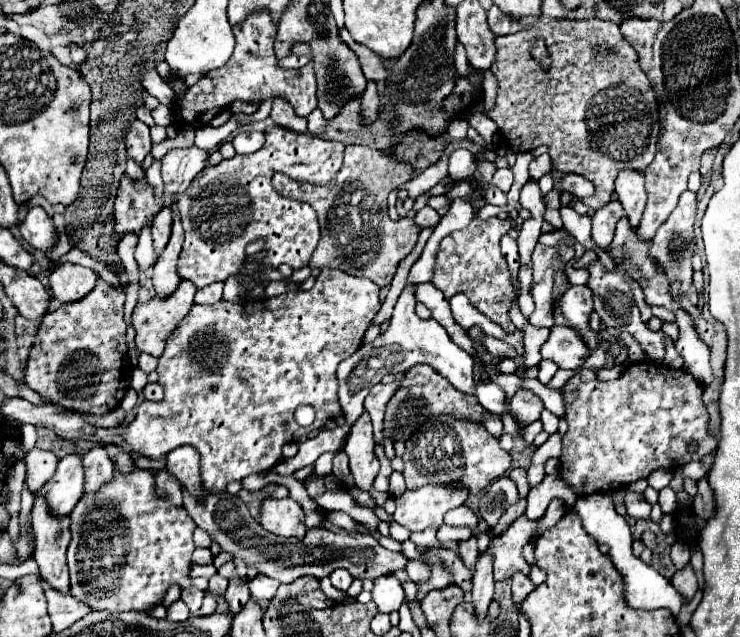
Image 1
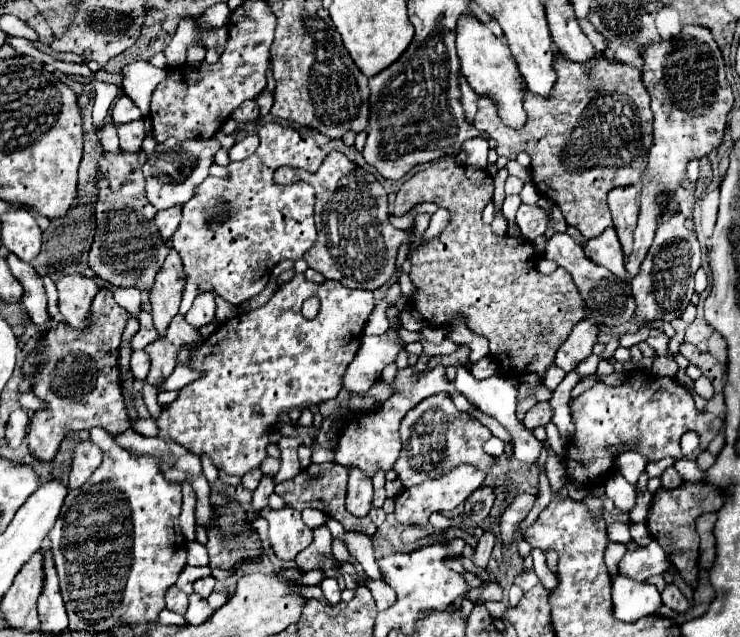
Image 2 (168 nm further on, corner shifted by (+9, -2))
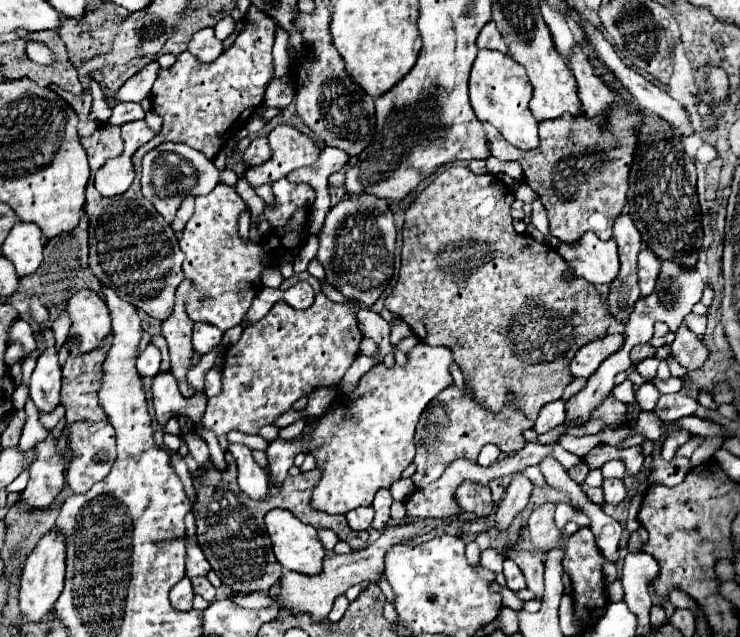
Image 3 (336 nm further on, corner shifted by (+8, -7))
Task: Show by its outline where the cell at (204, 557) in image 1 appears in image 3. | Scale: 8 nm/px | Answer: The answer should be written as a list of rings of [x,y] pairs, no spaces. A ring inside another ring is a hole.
[[[187,538],[187,562],[185,562],[185,576],[195,578],[195,576],[207,576],[211,566],[207,564],[199,544],[193,538]]]

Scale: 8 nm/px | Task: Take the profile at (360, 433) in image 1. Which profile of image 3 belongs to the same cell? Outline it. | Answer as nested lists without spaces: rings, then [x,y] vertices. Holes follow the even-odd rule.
[[[371,506],[355,508],[355,510],[347,512],[347,524],[357,532],[367,530],[371,526],[371,520],[373,520],[373,508]]]

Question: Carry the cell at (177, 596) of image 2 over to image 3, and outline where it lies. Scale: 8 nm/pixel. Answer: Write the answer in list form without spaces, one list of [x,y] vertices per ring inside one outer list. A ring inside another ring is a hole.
[[[183,578],[173,590],[171,590],[171,604],[179,610],[191,610],[193,608],[193,588],[191,580]]]

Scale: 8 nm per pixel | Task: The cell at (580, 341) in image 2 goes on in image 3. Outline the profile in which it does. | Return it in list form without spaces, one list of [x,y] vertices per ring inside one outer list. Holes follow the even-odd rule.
[[[607,334],[601,340],[585,344],[573,358],[569,370],[571,374],[577,376],[591,376],[595,368],[605,360],[605,356],[611,356],[611,352],[617,352],[623,346],[623,334]]]

